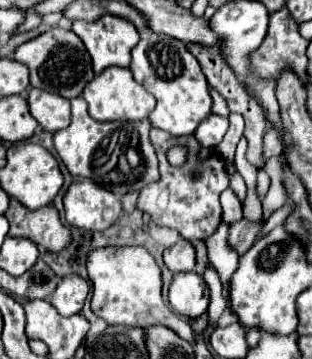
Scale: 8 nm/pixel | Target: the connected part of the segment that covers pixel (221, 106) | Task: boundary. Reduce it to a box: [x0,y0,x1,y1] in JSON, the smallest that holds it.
[210,88,230,116]

